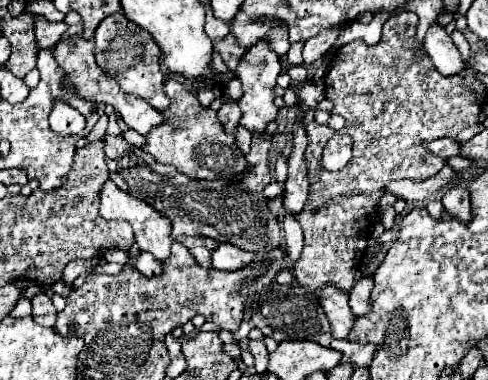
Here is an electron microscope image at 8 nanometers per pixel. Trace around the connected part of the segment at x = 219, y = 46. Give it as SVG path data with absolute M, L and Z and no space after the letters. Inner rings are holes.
M233 35L223 37L223 39L213 39L213 51L221 55L221 59L225 61L225 65L233 71L241 59L241 55L245 53L243 47L237 45L237 41L233 39Z

